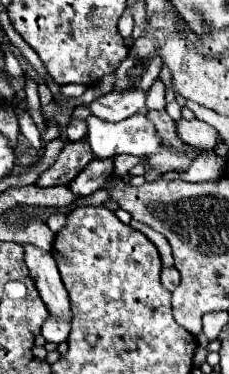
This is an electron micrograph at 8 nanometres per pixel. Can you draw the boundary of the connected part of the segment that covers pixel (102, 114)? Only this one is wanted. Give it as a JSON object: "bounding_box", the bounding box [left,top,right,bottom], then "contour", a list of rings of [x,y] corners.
{"bounding_box":[85,89,145,121],"contour":[[[129,89],[129,91],[111,91],[93,103],[85,105],[93,115],[103,121],[123,121],[135,115],[139,109],[145,107],[145,91]]]}

